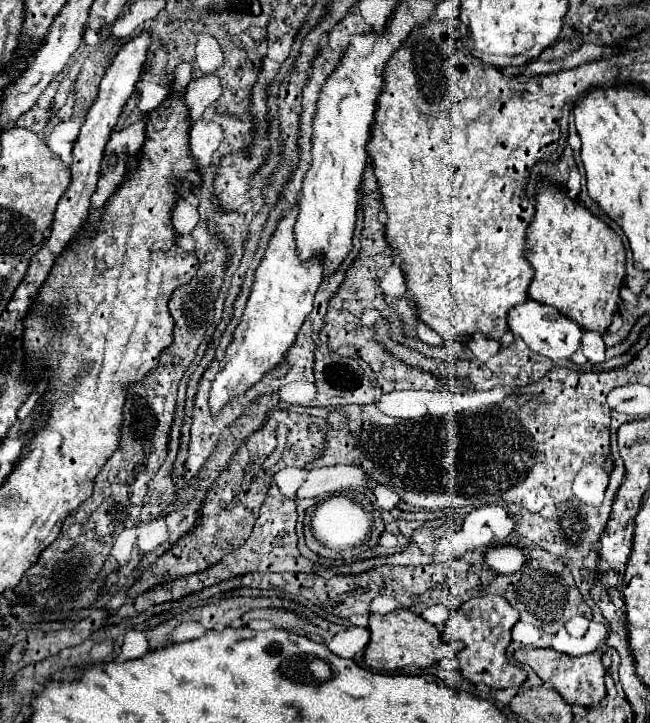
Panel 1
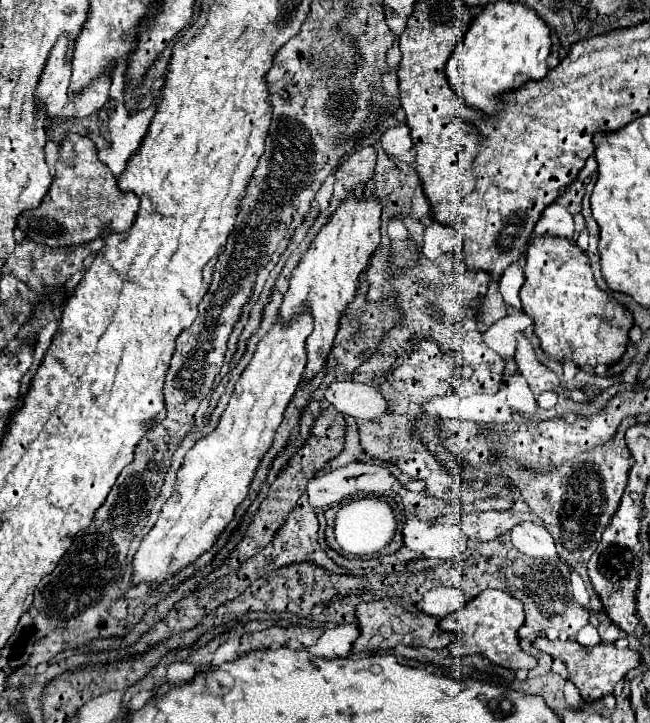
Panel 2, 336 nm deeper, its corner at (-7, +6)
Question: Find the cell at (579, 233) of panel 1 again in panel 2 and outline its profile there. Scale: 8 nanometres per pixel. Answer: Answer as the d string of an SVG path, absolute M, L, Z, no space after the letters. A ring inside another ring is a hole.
M534 238L526 250L524 276L526 282L520 288L522 310L532 318L534 334L550 360L572 360L578 368L586 368L598 364L612 366L624 356L628 332L634 324L632 314L606 292L598 290L588 256L572 240Z

